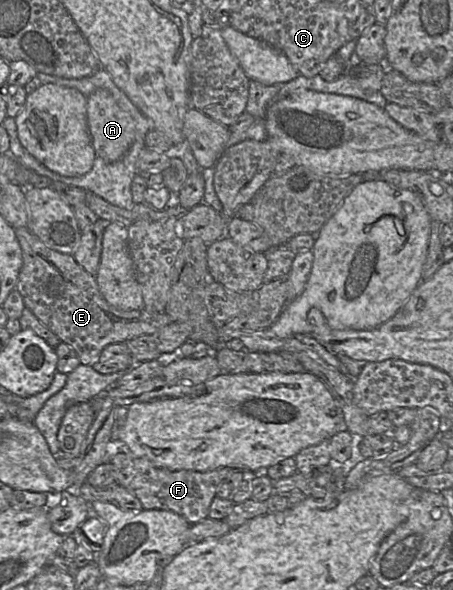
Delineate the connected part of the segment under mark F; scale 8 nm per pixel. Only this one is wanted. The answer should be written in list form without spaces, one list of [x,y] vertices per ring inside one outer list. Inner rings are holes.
[[[120,451],[114,456],[109,457],[112,466],[115,483],[126,488],[134,494],[142,503],[146,510],[168,510],[184,517],[191,525],[200,522],[209,515],[210,505],[216,497],[216,491],[221,482],[229,477],[234,471],[241,471],[230,467],[222,467],[207,472],[195,470],[169,470],[154,465],[150,460],[138,457],[129,451]]]

